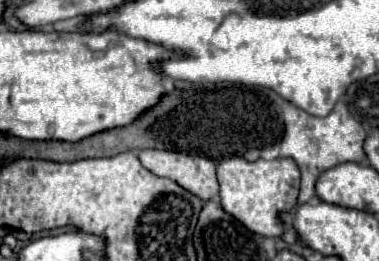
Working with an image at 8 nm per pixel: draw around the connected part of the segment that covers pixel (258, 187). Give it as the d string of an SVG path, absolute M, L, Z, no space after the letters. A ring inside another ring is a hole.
M228 158L218 164L218 182L222 208L230 216L238 218L238 222L242 222L248 230L254 230L254 234L268 238L284 234L284 222L280 214L296 208L296 198L300 192L300 170L292 158L258 158L254 162Z

